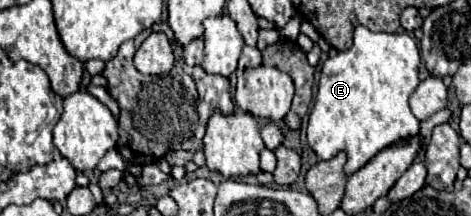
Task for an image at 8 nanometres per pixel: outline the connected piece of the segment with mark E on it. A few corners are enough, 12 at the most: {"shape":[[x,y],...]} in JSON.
{"shape":[[358,25],[322,63],[308,121],[350,175],[418,133],[408,33]]}

